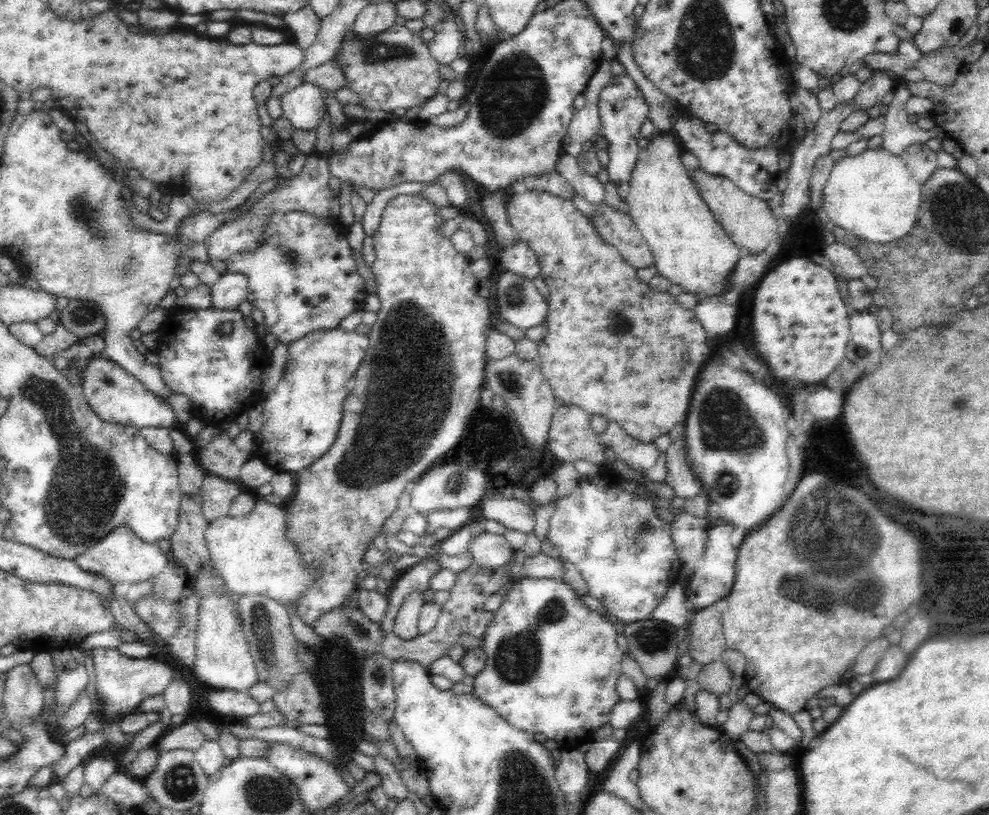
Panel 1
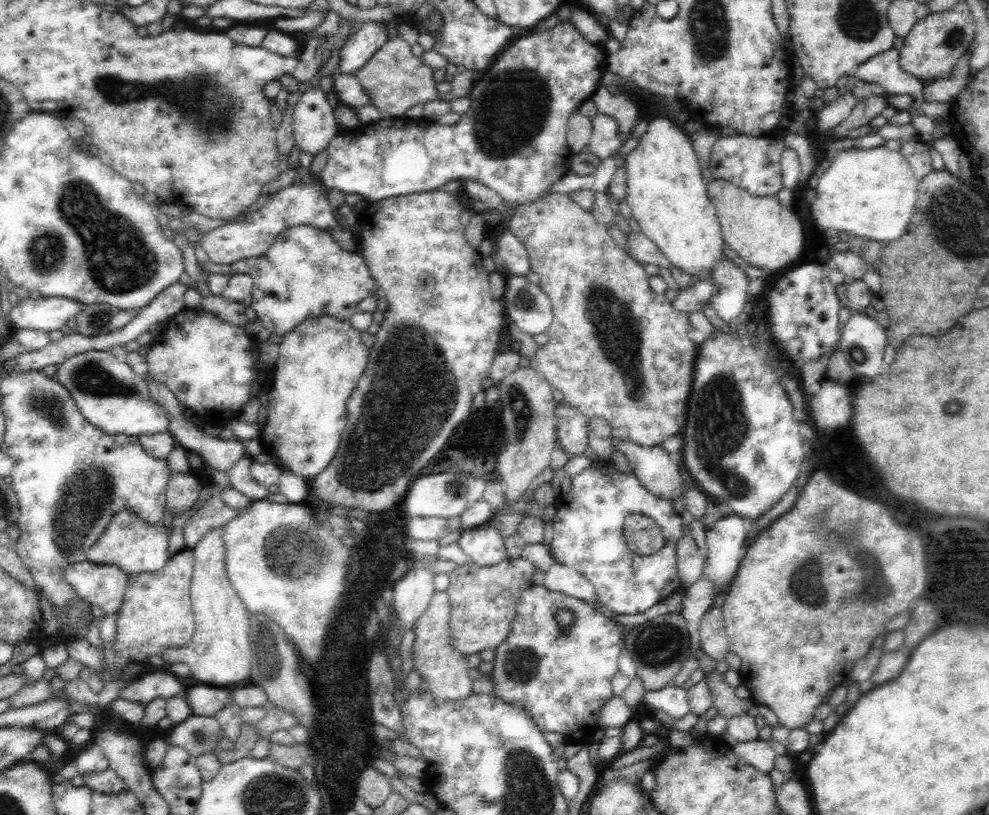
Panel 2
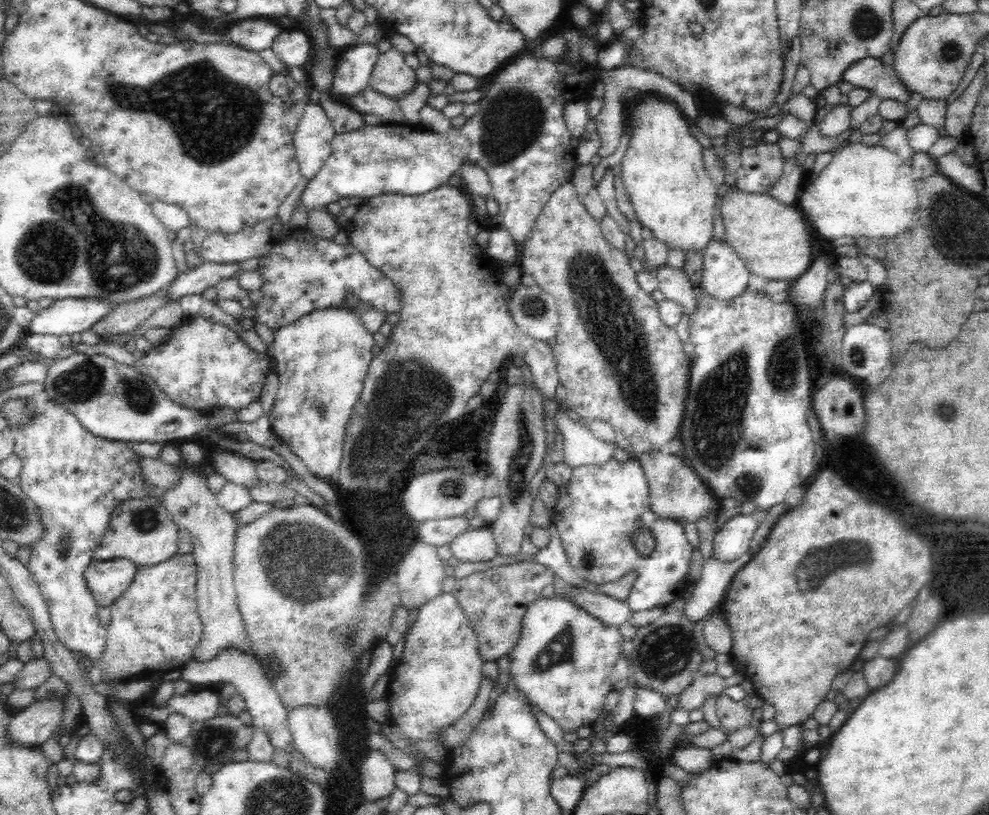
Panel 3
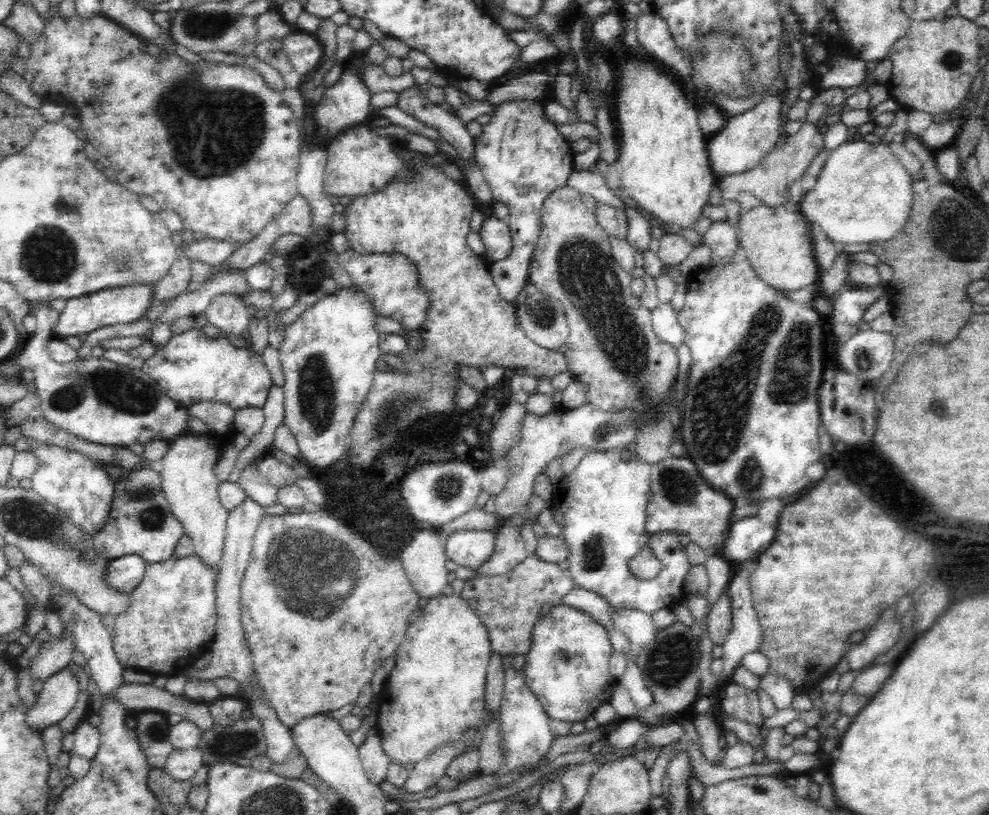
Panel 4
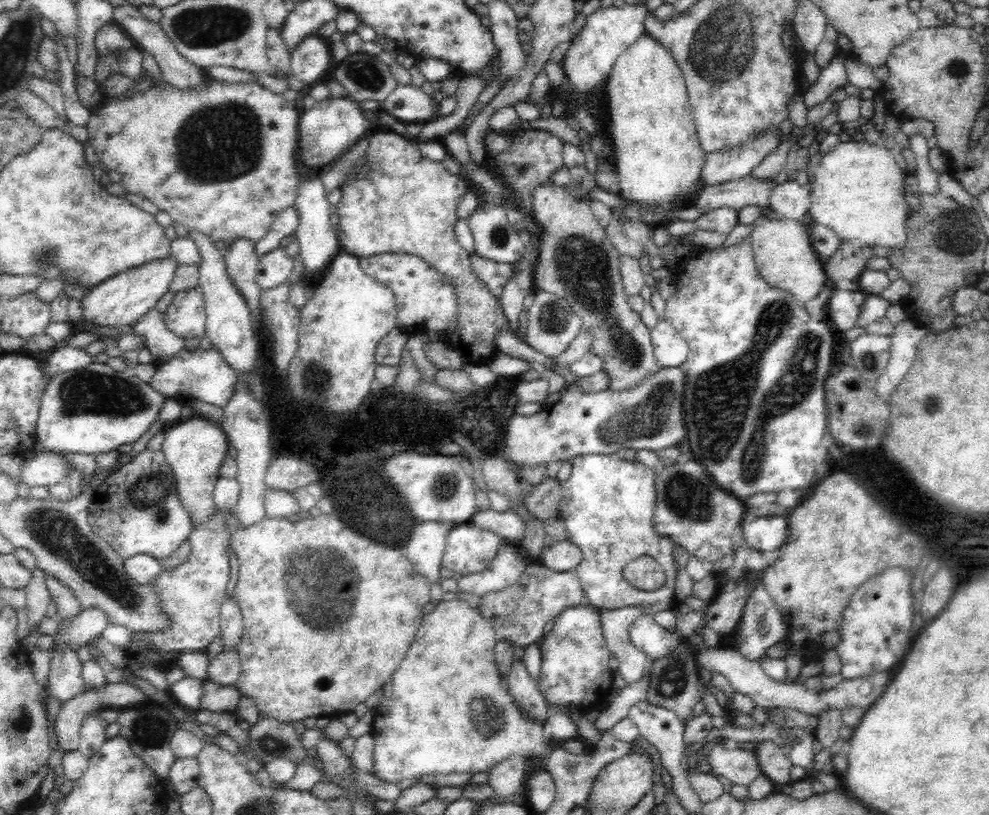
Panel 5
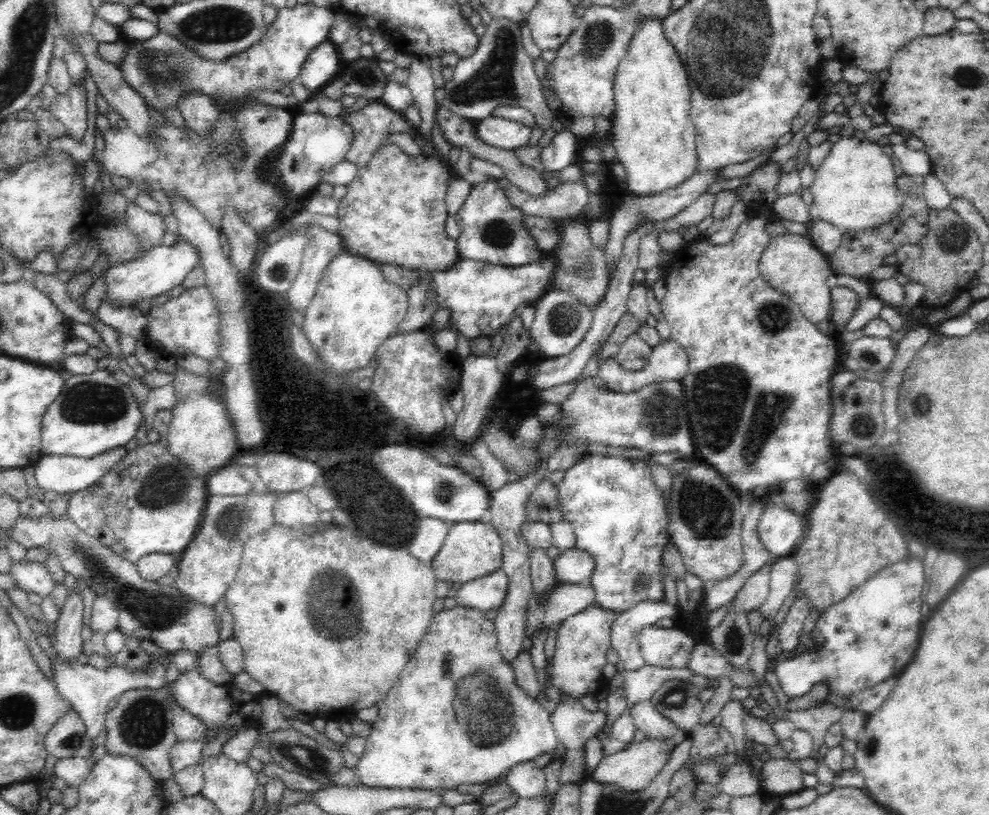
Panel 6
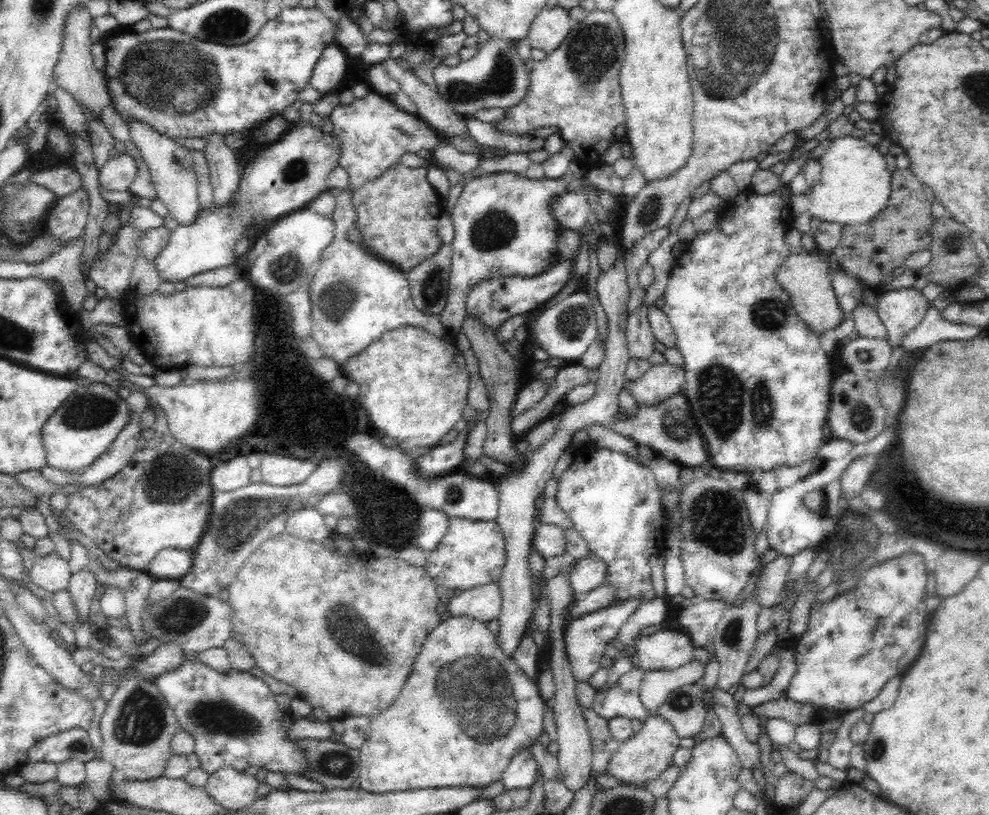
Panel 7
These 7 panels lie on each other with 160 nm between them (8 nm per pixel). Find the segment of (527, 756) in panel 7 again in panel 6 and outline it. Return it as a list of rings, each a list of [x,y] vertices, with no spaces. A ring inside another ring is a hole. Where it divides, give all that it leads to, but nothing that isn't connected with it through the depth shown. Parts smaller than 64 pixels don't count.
[[[533,760],[516,764],[508,771],[505,784],[517,793],[518,798],[546,796],[546,775]]]

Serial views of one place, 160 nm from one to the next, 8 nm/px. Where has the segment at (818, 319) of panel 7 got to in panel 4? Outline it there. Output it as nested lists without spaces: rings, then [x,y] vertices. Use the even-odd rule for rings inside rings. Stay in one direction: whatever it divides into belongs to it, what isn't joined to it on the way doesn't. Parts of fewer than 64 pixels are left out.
[[[762,203],[748,211],[741,211],[740,221],[736,224],[737,238],[741,248],[745,251],[744,258],[749,261],[754,272],[765,284],[772,286],[775,290],[784,291],[786,294],[790,291],[804,289],[806,286],[817,286],[820,272],[815,260],[809,224],[800,210],[790,210],[784,205],[771,207]]]

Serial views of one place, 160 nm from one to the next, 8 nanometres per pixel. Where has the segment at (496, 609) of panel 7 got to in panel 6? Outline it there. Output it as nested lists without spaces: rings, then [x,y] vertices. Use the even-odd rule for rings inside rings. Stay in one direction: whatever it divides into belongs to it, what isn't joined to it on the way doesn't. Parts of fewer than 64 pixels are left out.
[[[503,568],[488,575],[462,583],[457,590],[455,601],[458,606],[467,606],[486,612],[499,608],[507,593],[508,579]]]

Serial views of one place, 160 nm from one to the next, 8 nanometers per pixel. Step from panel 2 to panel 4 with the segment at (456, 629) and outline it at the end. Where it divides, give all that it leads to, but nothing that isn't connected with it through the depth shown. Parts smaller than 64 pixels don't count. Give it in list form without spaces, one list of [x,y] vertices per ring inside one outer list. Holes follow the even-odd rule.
[[[528,556],[510,572],[498,576],[475,576],[465,580],[460,597],[464,599],[470,608],[480,617],[480,622],[488,631],[488,638],[491,640],[492,653],[502,656],[526,654],[530,648],[530,636],[534,630],[534,624],[538,616],[542,614],[542,606],[548,604],[560,605],[562,596],[568,594],[576,587],[575,582],[569,576],[567,568],[561,564],[544,562],[537,556]]]

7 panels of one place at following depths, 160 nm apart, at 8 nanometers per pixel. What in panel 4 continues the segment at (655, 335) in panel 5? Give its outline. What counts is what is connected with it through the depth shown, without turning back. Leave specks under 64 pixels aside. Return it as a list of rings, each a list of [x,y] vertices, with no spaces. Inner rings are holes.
[[[662,302],[651,310],[653,331],[657,338],[671,344],[674,348],[682,346],[684,340],[684,329],[677,319],[677,312],[670,302]]]

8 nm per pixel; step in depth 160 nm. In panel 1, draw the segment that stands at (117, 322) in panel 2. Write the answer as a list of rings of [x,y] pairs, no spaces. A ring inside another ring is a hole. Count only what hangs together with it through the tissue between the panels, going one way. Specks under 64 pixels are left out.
[[[70,299],[58,320],[79,338],[101,332],[105,324],[100,305],[83,299]]]

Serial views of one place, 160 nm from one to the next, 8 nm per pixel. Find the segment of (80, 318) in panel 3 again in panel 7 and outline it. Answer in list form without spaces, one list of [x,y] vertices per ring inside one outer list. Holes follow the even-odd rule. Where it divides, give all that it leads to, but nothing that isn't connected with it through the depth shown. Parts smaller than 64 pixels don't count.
[[[301,124],[288,129],[279,141],[260,148],[242,167],[237,193],[227,205],[220,208],[203,206],[192,224],[179,224],[171,232],[167,246],[152,262],[160,273],[161,281],[177,284],[202,272],[235,265],[238,240],[252,235],[252,229],[262,231],[274,219],[308,207],[320,193],[328,190],[326,179],[339,165],[339,154],[335,134],[328,135],[320,127]]]

